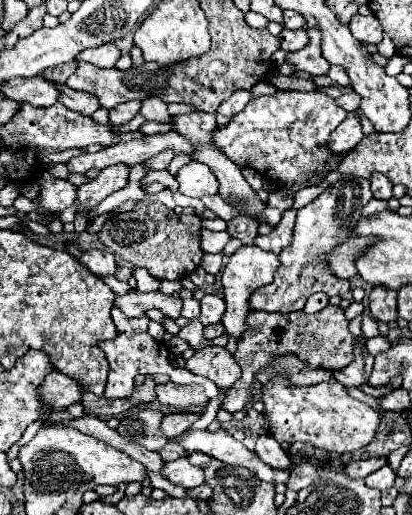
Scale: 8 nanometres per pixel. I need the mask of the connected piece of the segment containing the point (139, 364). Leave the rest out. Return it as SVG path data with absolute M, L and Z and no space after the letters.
M113 308L111 310L111 316L113 316L113 322L119 330L119 336L115 340L109 340L109 342L101 342L101 348L109 360L109 378L107 378L107 386L105 386L105 398L129 398L133 394L133 388L135 388L135 376L137 374L167 374L171 378L171 382L175 384L199 384L205 388L207 396L209 398L217 398L219 396L219 388L207 380L207 378L201 378L201 376L195 376L191 374L187 368L175 368L171 364L171 354L167 350L167 346L163 344L157 344L149 334L147 334L147 324L149 324L149 318L147 316L141 316L141 318L127 318L119 308Z

